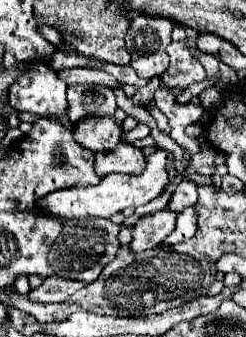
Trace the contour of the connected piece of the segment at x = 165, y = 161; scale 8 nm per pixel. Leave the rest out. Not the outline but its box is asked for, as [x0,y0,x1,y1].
[38,148,174,218]

